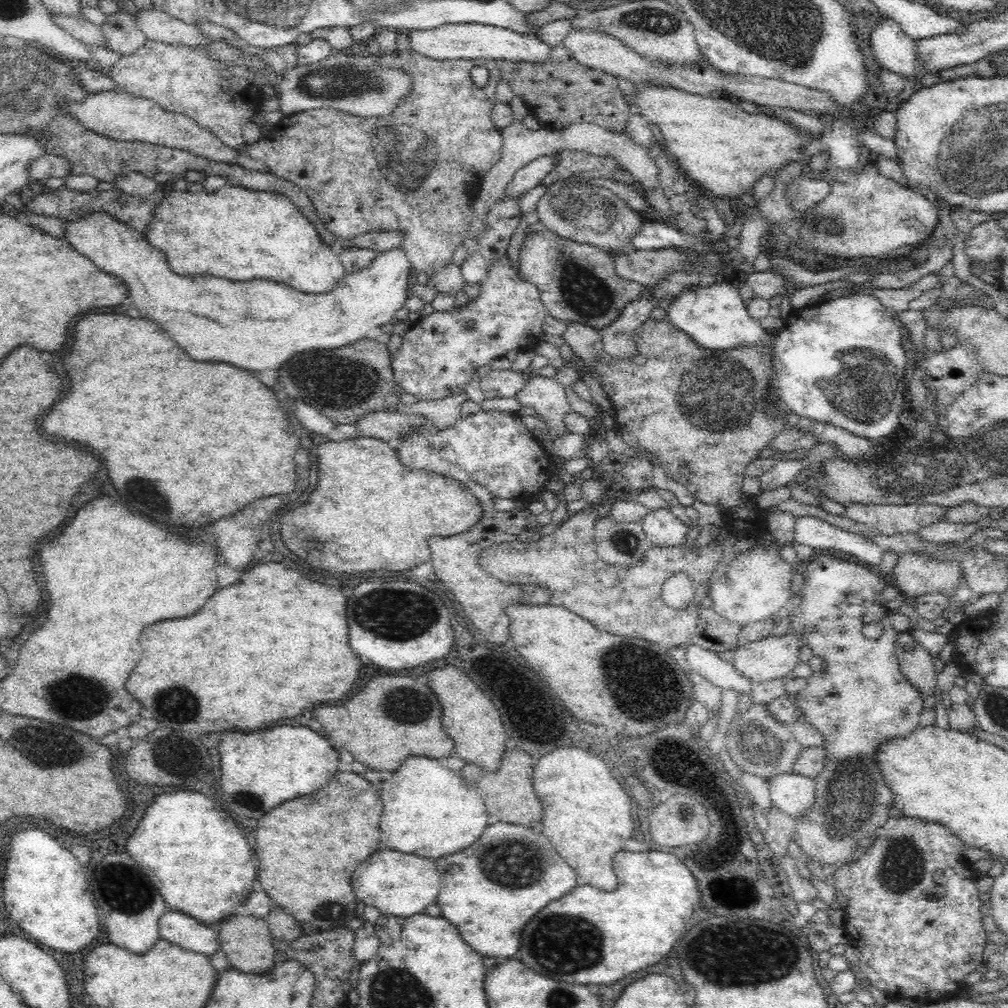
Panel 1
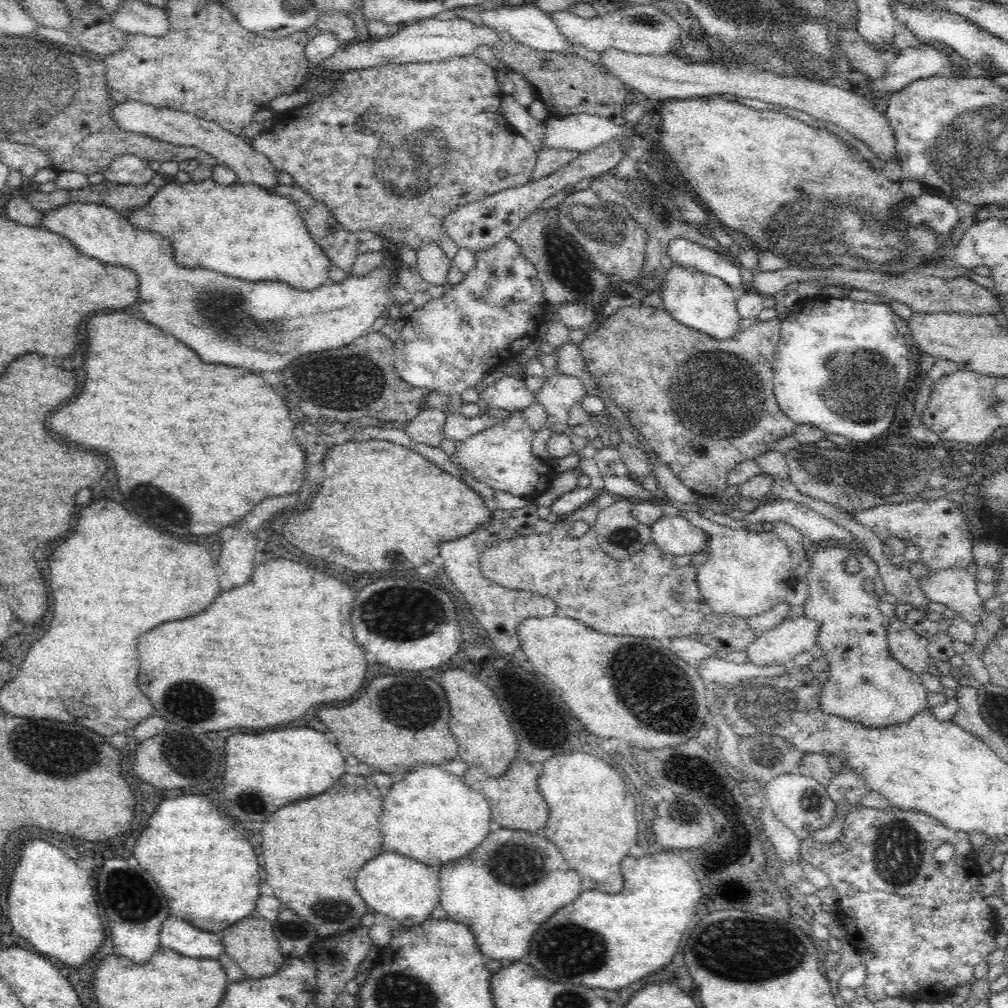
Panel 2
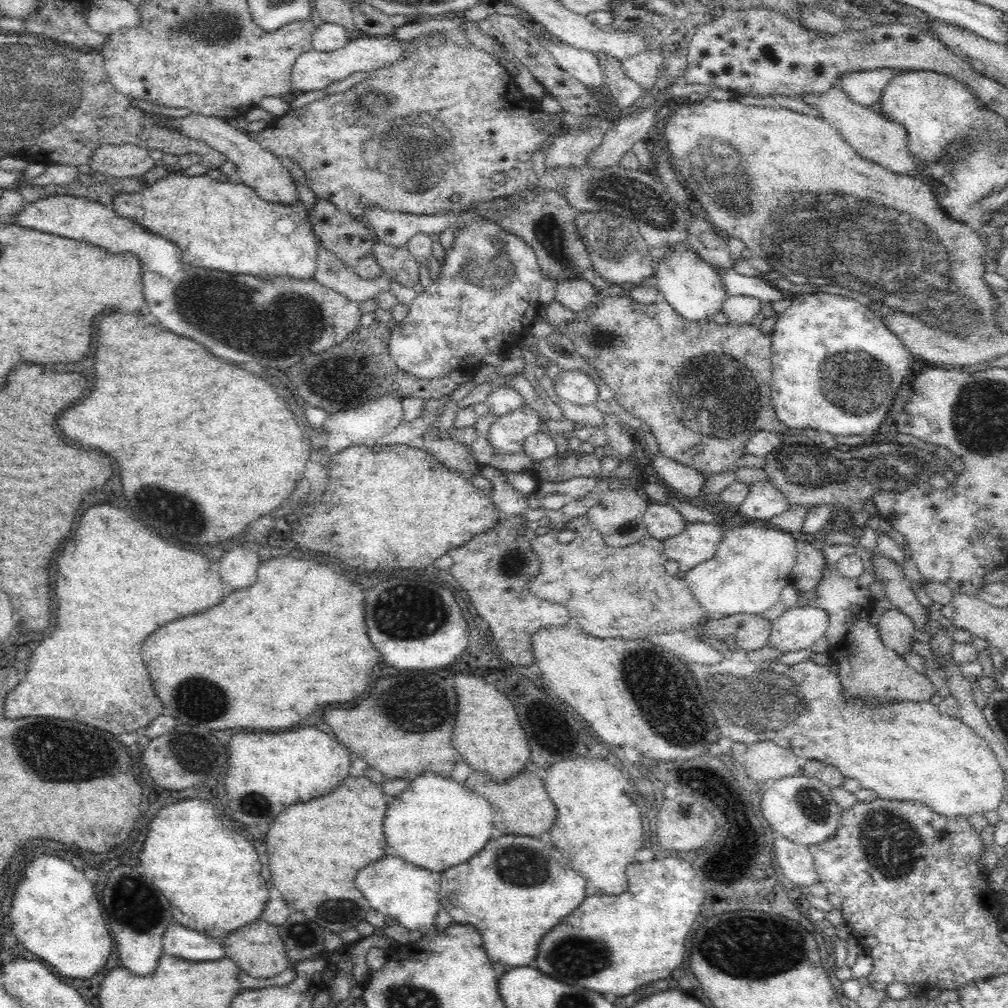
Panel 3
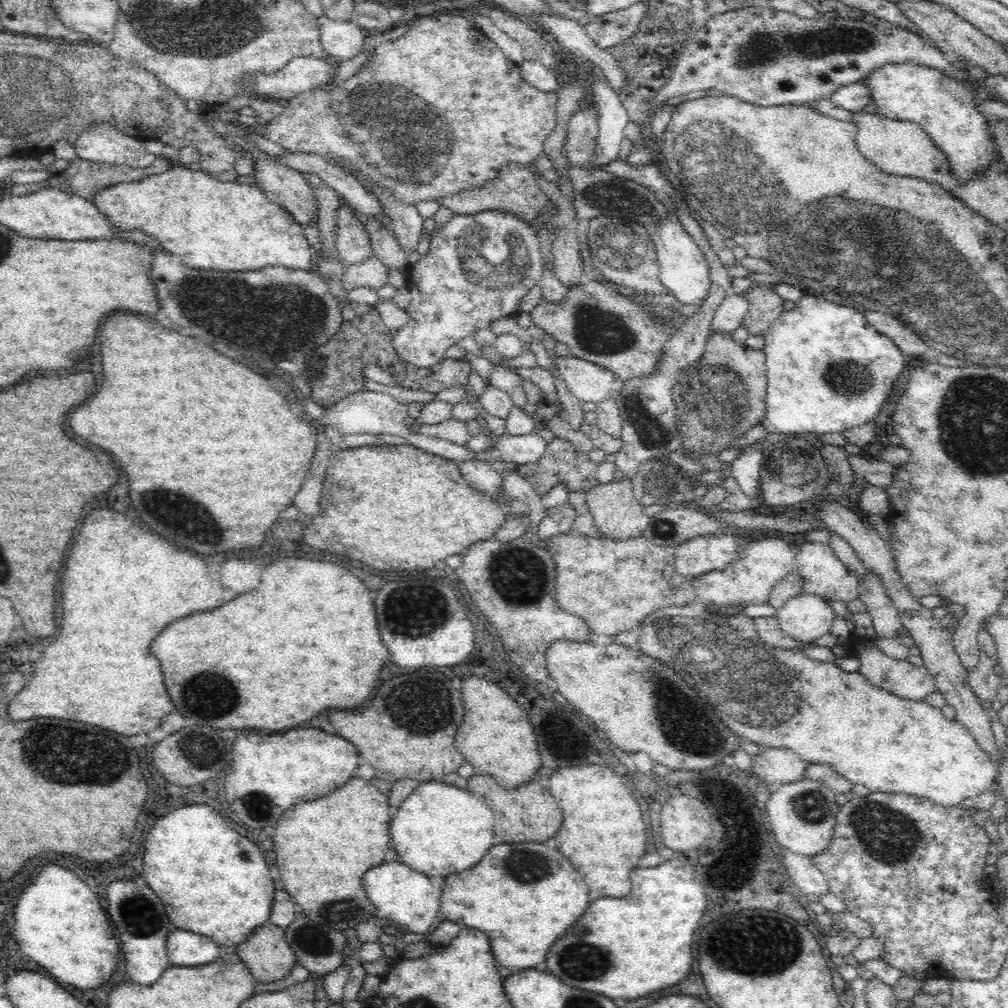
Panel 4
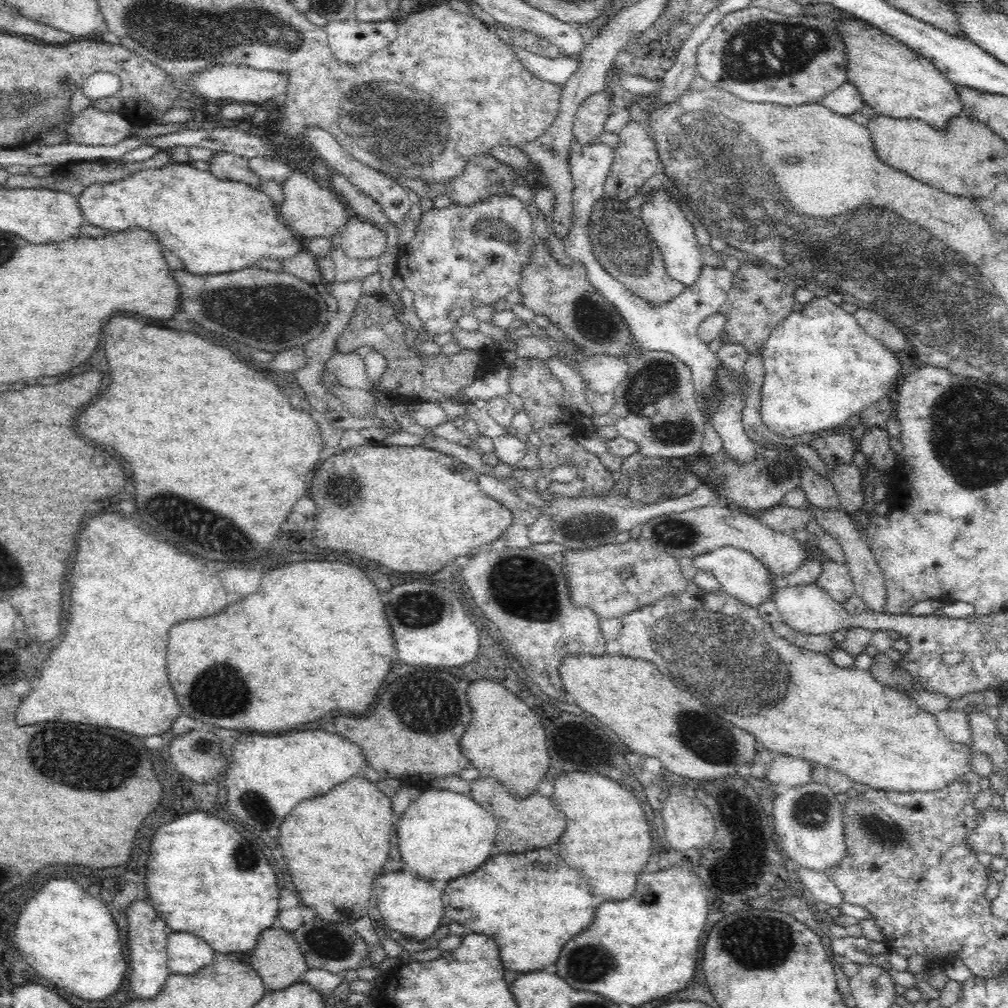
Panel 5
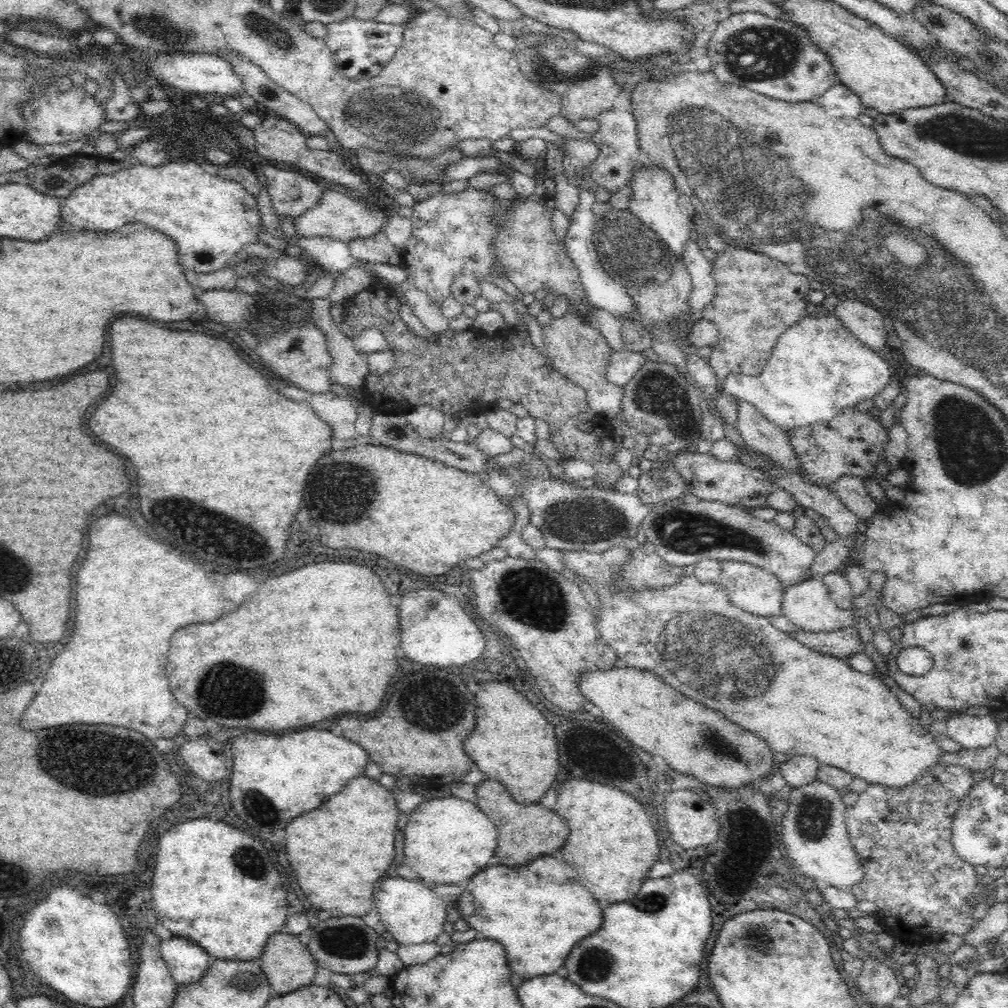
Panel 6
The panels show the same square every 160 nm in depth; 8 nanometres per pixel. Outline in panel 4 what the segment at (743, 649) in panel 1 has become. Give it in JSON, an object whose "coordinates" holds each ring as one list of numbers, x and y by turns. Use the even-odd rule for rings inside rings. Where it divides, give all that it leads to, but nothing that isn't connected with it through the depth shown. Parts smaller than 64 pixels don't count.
{"coordinates":[[804,592,789,598,776,612,780,630,798,643,814,643,828,634,833,621,837,621,824,597]]}

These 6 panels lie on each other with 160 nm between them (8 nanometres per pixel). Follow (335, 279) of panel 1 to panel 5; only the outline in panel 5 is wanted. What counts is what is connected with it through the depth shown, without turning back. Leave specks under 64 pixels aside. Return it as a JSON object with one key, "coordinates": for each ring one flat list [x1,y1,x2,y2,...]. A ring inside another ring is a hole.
{"coordinates":[[189,162,139,170,126,178,87,186,76,198,90,225,108,232,142,228,158,236,158,242,172,250,192,274,220,274,254,267,260,260,288,260,304,250,304,239,292,233,279,216,278,206,259,188,245,182,216,178,208,169,200,171]]}

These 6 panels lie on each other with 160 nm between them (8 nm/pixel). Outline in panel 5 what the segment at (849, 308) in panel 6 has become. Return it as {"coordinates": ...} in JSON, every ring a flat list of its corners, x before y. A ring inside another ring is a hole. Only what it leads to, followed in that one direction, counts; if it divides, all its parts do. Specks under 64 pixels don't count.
{"coordinates":[[858,308,853,315,868,335,880,340,892,353,896,354,896,352,912,346,908,343,908,339,904,337,904,332,900,331,900,327,887,318,880,316,877,312]]}

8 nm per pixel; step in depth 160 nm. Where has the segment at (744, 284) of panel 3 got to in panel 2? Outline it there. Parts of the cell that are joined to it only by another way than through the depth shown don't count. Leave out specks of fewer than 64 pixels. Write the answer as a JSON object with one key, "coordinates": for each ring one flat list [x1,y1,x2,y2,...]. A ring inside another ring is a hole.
{"coordinates":[[679,237,668,244,667,254,674,265,716,276,738,294,752,291,751,286,743,290,740,264,708,246]]}

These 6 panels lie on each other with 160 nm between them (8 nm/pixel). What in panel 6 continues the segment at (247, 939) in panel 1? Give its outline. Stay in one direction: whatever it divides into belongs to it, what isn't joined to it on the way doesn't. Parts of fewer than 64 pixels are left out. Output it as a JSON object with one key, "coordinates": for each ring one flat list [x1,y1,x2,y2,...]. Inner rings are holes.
{"coordinates":[[274,932,256,961,268,977,274,994,286,994,314,980,316,960,304,945,301,937,293,934]]}

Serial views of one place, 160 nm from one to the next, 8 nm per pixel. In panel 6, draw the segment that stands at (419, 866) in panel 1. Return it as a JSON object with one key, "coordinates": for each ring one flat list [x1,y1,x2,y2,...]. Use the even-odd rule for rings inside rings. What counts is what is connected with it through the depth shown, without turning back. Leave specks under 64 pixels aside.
{"coordinates":[[400,875,386,876,375,894,376,911,380,916,381,927,392,934,400,945,434,942,442,932,442,925,452,918,450,903,438,897,431,886,421,880,406,879]]}

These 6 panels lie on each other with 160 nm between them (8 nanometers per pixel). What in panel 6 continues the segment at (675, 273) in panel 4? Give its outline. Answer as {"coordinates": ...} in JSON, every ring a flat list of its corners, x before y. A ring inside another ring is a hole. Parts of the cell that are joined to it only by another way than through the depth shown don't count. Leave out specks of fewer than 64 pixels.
{"coordinates":[[664,167,638,169,629,184,632,188,632,199,628,210,635,215,645,226,648,226,665,244,666,248,684,262,683,252,693,234,689,222,688,211,682,210,678,202,678,189,675,187,672,175]]}

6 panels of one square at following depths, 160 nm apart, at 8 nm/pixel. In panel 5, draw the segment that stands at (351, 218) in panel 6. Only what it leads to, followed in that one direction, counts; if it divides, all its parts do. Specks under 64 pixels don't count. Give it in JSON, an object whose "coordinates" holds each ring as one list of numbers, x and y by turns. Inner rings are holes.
{"coordinates":[[292,170,280,184,284,200,278,206,279,216,292,233,301,238,324,237,343,232,351,215,346,204,332,188,322,188,304,170]]}

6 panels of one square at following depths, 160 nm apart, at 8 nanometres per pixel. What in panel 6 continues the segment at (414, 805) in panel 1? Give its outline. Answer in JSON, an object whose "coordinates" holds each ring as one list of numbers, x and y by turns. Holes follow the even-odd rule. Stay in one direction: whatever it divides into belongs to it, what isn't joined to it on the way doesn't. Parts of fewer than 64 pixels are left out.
{"coordinates":[[454,795,424,799,409,815,403,830,405,864,425,884,462,886,493,863,498,829,475,802]]}

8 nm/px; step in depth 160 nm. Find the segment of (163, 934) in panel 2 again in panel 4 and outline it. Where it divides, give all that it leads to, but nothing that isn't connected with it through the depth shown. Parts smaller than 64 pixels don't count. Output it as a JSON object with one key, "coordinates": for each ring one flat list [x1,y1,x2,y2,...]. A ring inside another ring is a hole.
{"coordinates":[[180,928,168,932,166,940,170,964,178,967,208,965,223,954,220,947,211,938]]}

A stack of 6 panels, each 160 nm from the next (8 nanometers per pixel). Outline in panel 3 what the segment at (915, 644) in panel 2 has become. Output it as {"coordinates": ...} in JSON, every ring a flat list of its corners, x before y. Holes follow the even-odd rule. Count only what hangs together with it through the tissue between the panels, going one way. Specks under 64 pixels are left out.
{"coordinates":[[886,609,877,627,885,647,896,651,901,657,914,653,912,646,917,640,914,636,919,632,909,616,896,609]]}

